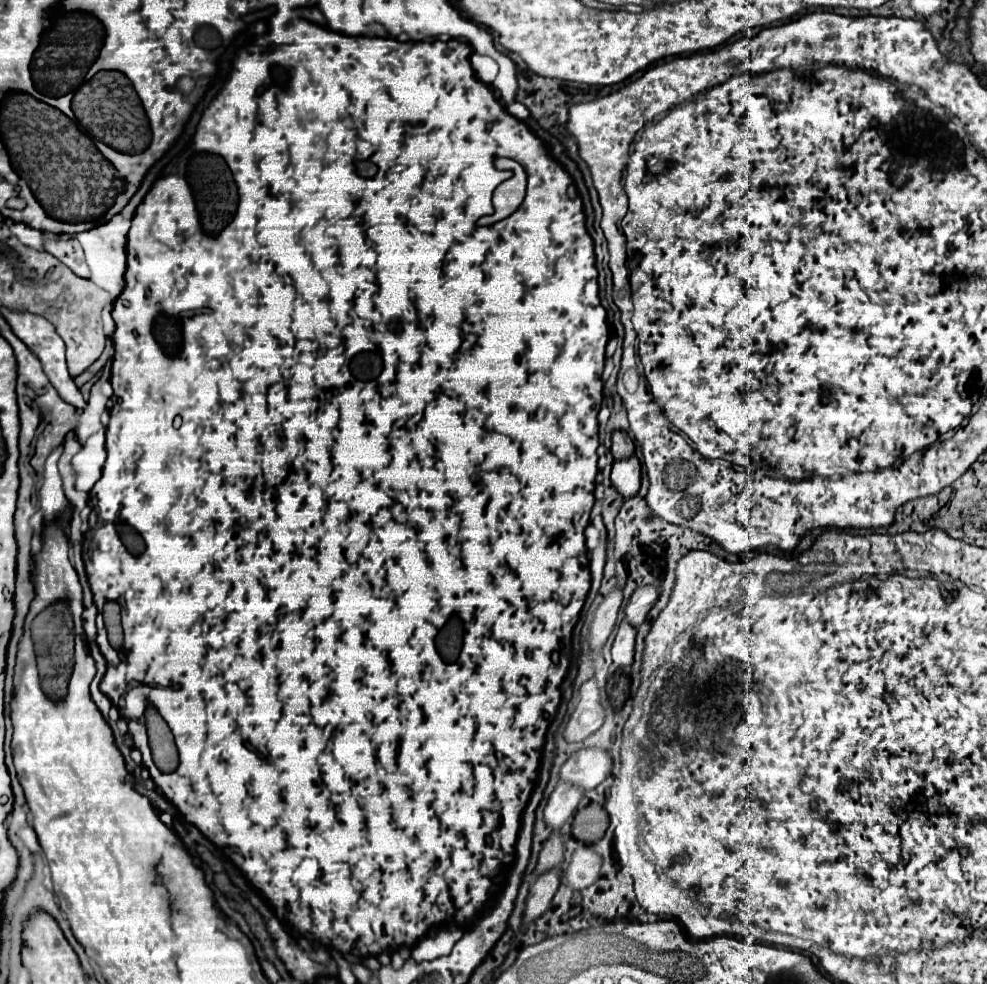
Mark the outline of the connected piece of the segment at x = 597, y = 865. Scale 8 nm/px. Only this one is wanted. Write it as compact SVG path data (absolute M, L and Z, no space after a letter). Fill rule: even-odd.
M579 845L573 853L569 867L563 871L563 883L573 889L585 889L593 885L601 875L601 857L589 845Z

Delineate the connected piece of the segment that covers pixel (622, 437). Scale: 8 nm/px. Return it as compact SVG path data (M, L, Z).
M615 431L613 433L613 445L611 445L611 453L615 459L625 459L629 455L633 455L633 441L627 435L627 431Z

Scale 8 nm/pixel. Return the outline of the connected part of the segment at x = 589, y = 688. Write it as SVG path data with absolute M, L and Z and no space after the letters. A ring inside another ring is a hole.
M595 679L583 683L579 691L579 703L565 727L565 739L569 743L579 743L593 735L605 721L605 709L599 699L599 687Z

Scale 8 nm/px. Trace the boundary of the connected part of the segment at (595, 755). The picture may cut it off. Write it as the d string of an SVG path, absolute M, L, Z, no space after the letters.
M587 747L573 753L561 767L561 781L571 781L581 789L595 789L611 775L613 757L607 749Z

